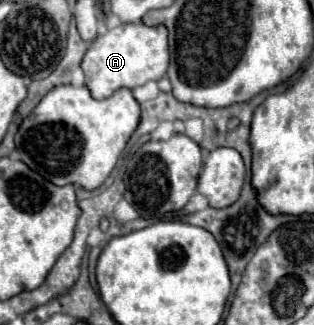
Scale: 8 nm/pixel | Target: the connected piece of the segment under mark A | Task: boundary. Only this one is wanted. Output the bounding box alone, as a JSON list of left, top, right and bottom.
[82,23,168,99]

